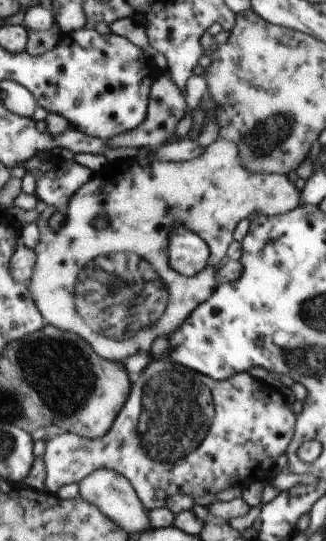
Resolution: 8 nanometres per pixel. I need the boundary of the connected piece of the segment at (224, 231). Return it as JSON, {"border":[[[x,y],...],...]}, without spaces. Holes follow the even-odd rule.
{"border":[[[217,138],[204,149],[203,155],[198,155],[187,163],[164,162],[149,157],[149,163],[143,167],[139,156],[108,161],[102,168],[94,171],[92,181],[70,199],[65,221],[58,232],[49,229],[49,219],[55,213],[55,203],[47,205],[37,221],[41,239],[34,249],[36,266],[29,281],[30,293],[45,321],[59,329],[79,334],[102,358],[111,361],[124,363],[131,355],[143,351],[151,355],[151,347],[157,337],[169,338],[196,308],[214,293],[217,287],[215,275],[220,269],[225,249],[231,243],[231,233],[239,220],[253,215],[281,215],[301,205],[301,192],[292,185],[287,176],[254,174],[241,166],[237,161],[238,149],[233,142]],[[101,213],[107,213],[111,217],[111,229],[95,229],[93,219]],[[176,224],[182,224],[194,231],[200,243],[207,244],[207,265],[194,276],[184,276],[171,267],[169,235]],[[103,287],[113,287],[113,293],[105,299]]]}

